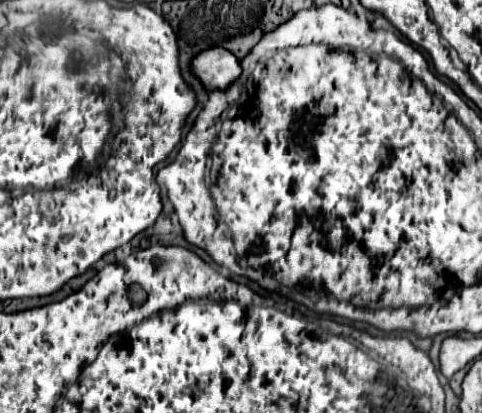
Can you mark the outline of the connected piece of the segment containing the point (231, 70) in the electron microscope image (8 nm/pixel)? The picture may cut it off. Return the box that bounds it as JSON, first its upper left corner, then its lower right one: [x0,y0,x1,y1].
[193,48,241,90]

